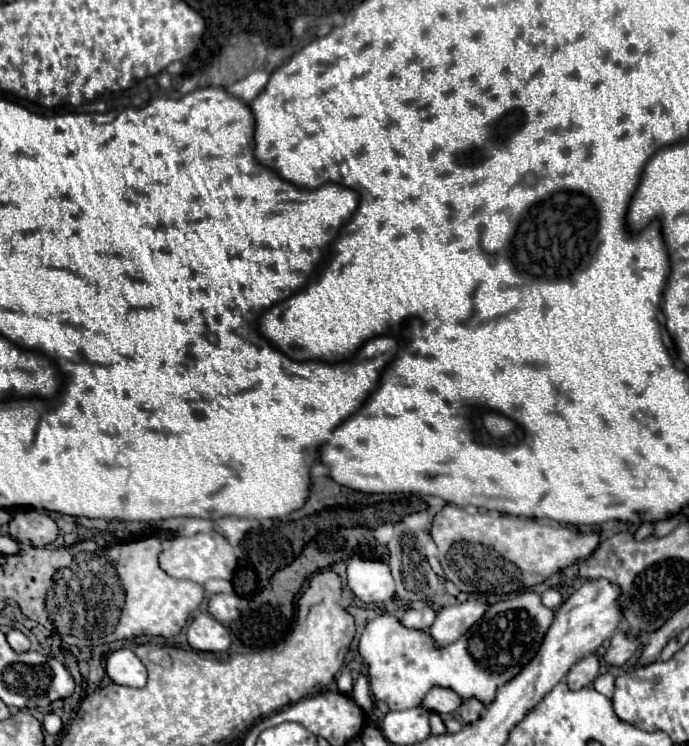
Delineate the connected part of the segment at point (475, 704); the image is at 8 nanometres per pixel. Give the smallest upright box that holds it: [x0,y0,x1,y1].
[460,699,484,723]

